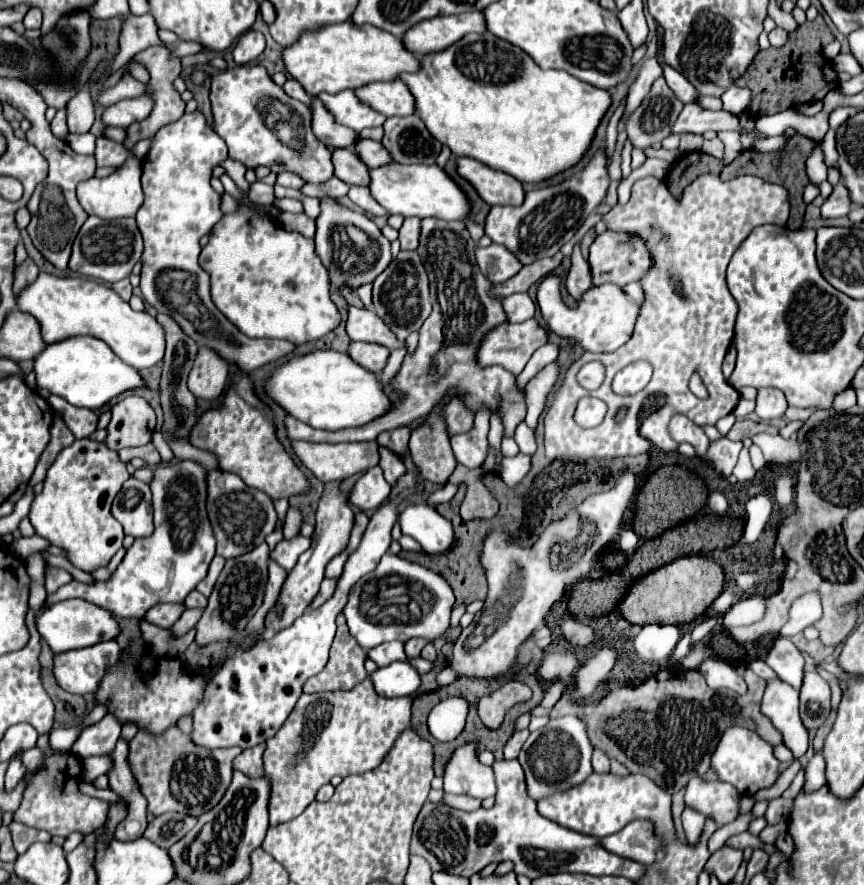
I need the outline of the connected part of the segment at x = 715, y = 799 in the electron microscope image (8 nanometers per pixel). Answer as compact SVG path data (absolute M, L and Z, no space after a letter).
M691 779L687 785L685 803L703 815L715 817L719 825L727 825L737 817L739 793L729 783Z

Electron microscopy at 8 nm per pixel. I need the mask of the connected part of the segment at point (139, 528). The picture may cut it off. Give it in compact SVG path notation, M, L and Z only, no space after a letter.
M131 477L113 501L113 517L123 525L125 535L149 537L153 533L153 513L149 507L151 489L147 483Z

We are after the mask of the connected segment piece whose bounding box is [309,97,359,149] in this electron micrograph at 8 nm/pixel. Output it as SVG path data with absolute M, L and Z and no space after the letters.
M313 97L309 103L311 109L311 127L313 133L317 135L319 141L323 141L327 147L337 149L337 147L353 147L353 143L357 141L357 133L353 129L347 129L343 125L339 125L335 121L335 117L331 117L331 113L325 109L325 105Z

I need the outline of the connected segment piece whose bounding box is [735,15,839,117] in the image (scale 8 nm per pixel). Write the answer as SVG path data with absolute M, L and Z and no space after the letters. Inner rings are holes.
M819 15L815 21L805 21L795 31L791 31L783 47L769 47L767 51L759 51L751 63L751 69L743 77L735 79L735 85L751 89L749 113L755 117L773 115L789 109L797 101L823 99L825 93L835 89L839 85L839 75L831 61L823 57L823 47L829 41L833 41L833 35L825 19ZM755 109L759 111L755 113Z

